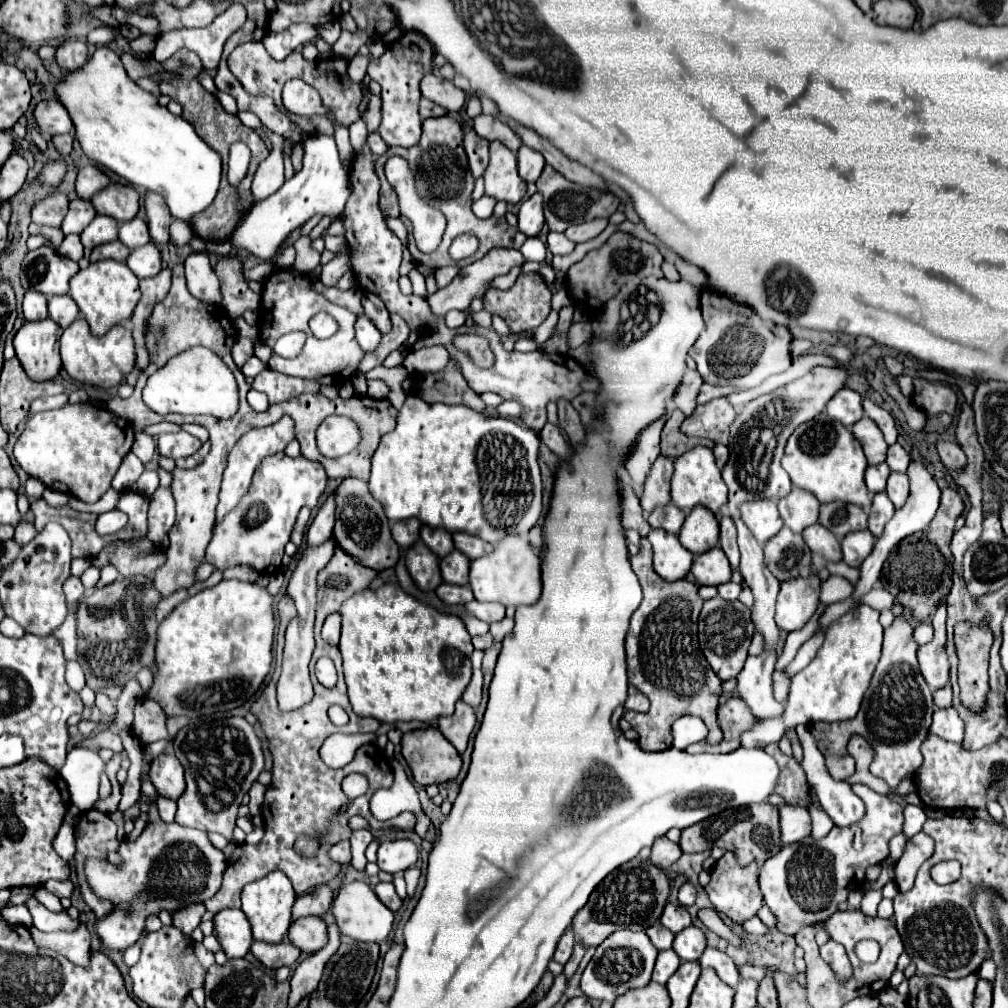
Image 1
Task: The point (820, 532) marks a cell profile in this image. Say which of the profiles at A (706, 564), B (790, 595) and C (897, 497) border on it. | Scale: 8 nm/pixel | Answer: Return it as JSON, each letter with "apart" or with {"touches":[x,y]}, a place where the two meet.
{"A":"apart","B":"apart","C":"apart"}

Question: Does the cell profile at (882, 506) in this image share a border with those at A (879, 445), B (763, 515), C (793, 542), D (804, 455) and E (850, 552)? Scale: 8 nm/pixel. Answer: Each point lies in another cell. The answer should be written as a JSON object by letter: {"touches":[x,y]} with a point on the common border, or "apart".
{"A":"apart","B":"apart","C":"apart","D":{"touches":[871,502]},"E":{"touches":[872,533]}}

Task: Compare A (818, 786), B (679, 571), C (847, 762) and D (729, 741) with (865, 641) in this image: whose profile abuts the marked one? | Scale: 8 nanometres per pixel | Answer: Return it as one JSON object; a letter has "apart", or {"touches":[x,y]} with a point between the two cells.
{"A":{"touches":[802,724]},"B":"apart","C":{"touches":[864,692]},"D":{"touches":[745,731]}}

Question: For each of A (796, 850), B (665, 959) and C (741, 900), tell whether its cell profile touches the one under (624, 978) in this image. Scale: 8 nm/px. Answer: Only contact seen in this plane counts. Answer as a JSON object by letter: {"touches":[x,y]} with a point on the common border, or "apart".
{"A":"apart","B":{"touches":[654,965]},"C":"apart"}

